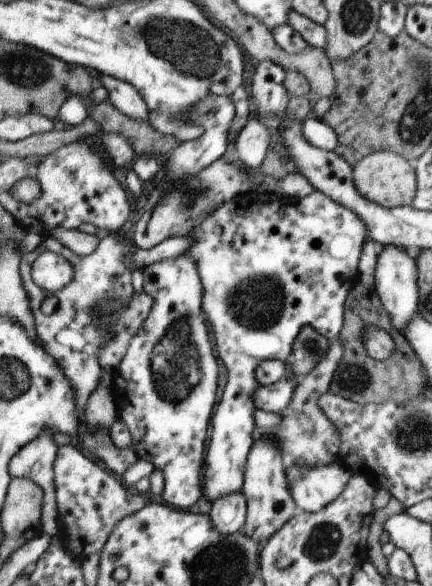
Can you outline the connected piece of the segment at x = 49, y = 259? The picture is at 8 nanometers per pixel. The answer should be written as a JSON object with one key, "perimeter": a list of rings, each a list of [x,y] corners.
{"perimeter":[[[50,252],[39,254],[33,265],[34,281],[46,291],[58,293],[75,278],[72,262],[64,255]]]}

